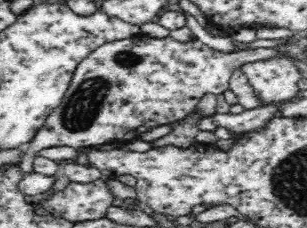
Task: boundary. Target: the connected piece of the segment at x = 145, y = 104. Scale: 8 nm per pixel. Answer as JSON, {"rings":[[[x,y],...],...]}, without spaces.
{"rings":[[[139,33],[127,39],[103,43],[78,63],[61,103],[47,116],[45,123],[35,133],[33,141],[24,147],[19,166],[25,173],[33,172],[33,158],[45,147],[69,145],[83,149],[97,144],[131,142],[139,138],[141,133],[151,131],[153,127],[172,124],[191,114],[205,93],[217,95],[227,91],[229,77],[244,63],[271,56],[282,55],[276,53],[273,48],[265,47],[225,52],[213,49],[197,39],[180,42],[170,35],[165,38],[153,38]]]}

